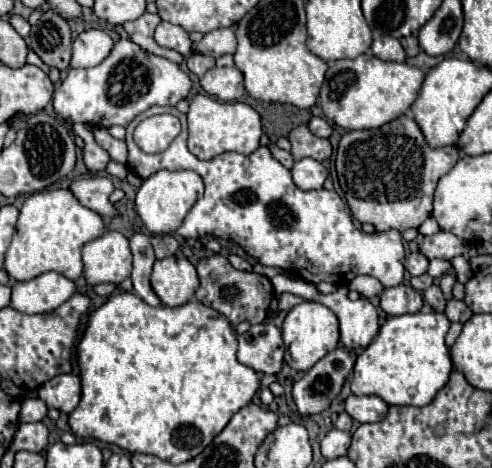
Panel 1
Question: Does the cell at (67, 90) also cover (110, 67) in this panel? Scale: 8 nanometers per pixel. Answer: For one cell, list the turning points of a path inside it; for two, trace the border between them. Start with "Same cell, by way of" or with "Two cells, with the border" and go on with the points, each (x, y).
Same cell, by way of (77, 91), (101, 78)

